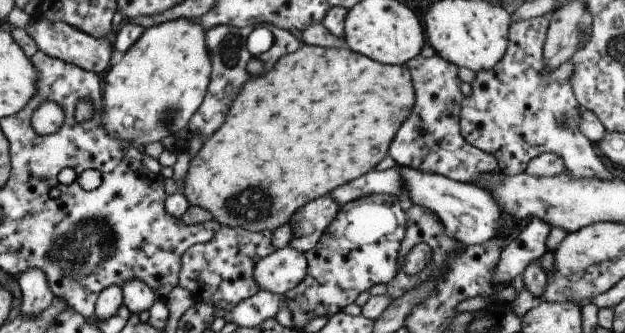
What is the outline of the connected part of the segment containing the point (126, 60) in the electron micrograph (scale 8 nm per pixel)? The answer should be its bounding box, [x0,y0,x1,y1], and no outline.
[101,17,211,152]

